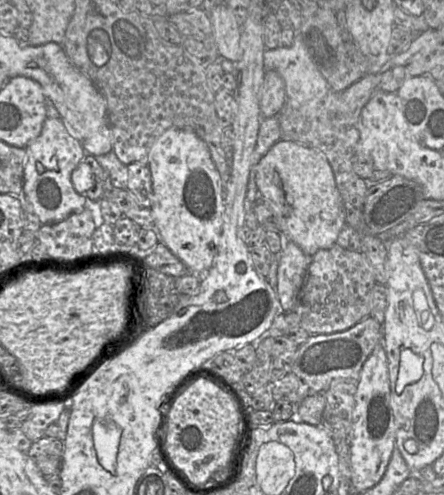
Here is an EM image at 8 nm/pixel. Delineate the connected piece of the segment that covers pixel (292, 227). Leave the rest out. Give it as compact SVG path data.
M279 140L256 165L256 184L259 196L266 199L276 213L285 240L297 244L310 257L336 244L339 233L347 223L345 208L331 165L322 151L295 141Z

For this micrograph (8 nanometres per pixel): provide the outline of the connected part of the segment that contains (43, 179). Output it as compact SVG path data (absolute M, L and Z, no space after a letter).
M47 117L40 135L26 147L22 198L30 204L42 224L55 223L82 210L86 197L74 189L72 172L89 155L62 119Z

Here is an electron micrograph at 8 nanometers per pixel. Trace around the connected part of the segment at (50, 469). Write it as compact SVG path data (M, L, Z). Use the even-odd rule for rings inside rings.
M44 436L32 443L27 454L44 476L51 476L59 474L62 452L63 441Z

